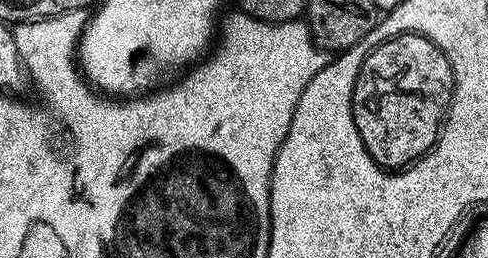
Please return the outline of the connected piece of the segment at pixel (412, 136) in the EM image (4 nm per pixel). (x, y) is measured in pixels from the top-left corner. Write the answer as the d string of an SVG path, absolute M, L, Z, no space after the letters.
M398 34L372 51L359 70L351 101L353 122L372 160L388 172L398 172L418 162L438 142L454 91L455 77L449 60L424 34Z

